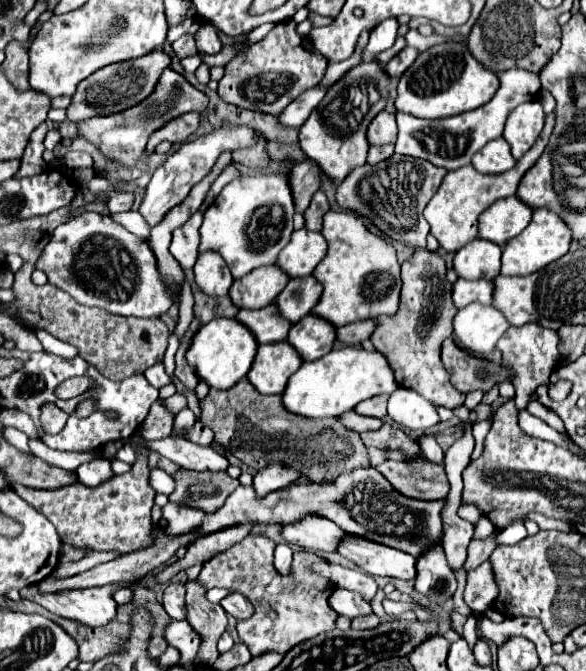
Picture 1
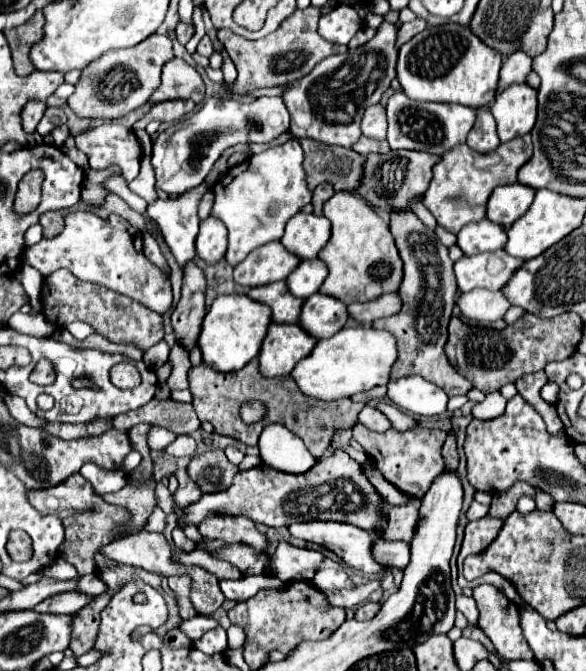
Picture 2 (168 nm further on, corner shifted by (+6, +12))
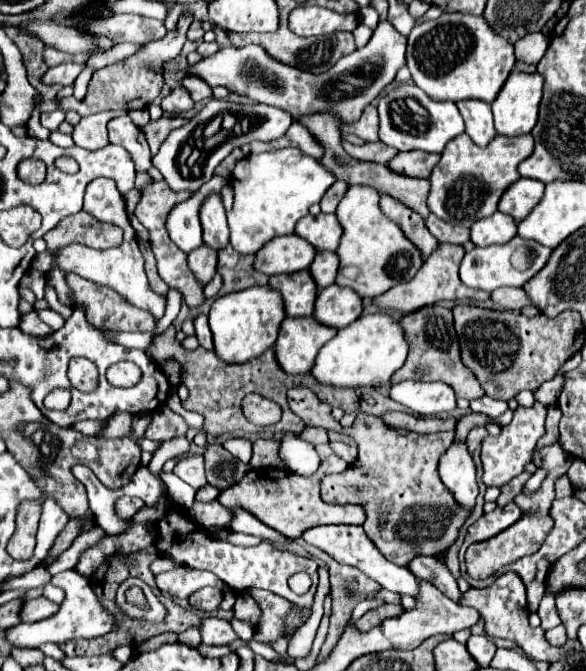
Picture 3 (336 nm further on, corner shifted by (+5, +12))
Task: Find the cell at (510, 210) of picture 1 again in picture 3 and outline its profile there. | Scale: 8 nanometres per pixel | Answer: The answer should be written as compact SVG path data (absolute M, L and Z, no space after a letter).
M520 178L502 194L502 198L498 202L498 210L506 212L508 216L514 216L514 220L520 222L540 202L542 194L544 194L542 182L530 180L530 178Z

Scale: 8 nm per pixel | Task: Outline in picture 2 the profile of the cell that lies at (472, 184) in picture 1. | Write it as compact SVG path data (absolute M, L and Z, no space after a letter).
M509 140L489 154L473 152L467 144L457 144L445 152L441 162L433 168L433 180L423 194L423 204L435 216L437 224L457 234L465 224L485 218L487 200L493 188L517 182L517 170L531 158L533 146L529 140Z

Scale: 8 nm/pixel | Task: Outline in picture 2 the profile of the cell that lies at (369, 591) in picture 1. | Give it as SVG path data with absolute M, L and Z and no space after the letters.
M281 540L273 554L273 564L271 564L271 570L267 572L267 576L273 576L273 578L279 578L281 582L285 582L301 570L317 570L317 566L323 560L325 560L325 556L321 552L297 548L297 546L291 546L289 542Z

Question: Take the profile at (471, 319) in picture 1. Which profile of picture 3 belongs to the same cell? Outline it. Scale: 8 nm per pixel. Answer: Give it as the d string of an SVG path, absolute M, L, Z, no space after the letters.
M498 288L492 292L490 300L496 310L504 310L504 312L516 312L522 306L530 304L530 300L522 288Z

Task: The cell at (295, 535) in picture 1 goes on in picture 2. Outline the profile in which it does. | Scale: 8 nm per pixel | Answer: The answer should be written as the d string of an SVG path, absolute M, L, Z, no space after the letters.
M315 520L315 522L291 524L289 532L295 538L315 542L335 552L351 568L357 568L365 574L385 574L385 566L373 558L371 534L357 526Z

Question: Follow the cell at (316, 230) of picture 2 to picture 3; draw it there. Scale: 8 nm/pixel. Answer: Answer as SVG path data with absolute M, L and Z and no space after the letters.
M320 212L318 218L308 214L302 220L298 220L294 234L310 242L318 252L324 252L324 250L334 250L338 246L338 240L342 236L342 226L334 214Z

